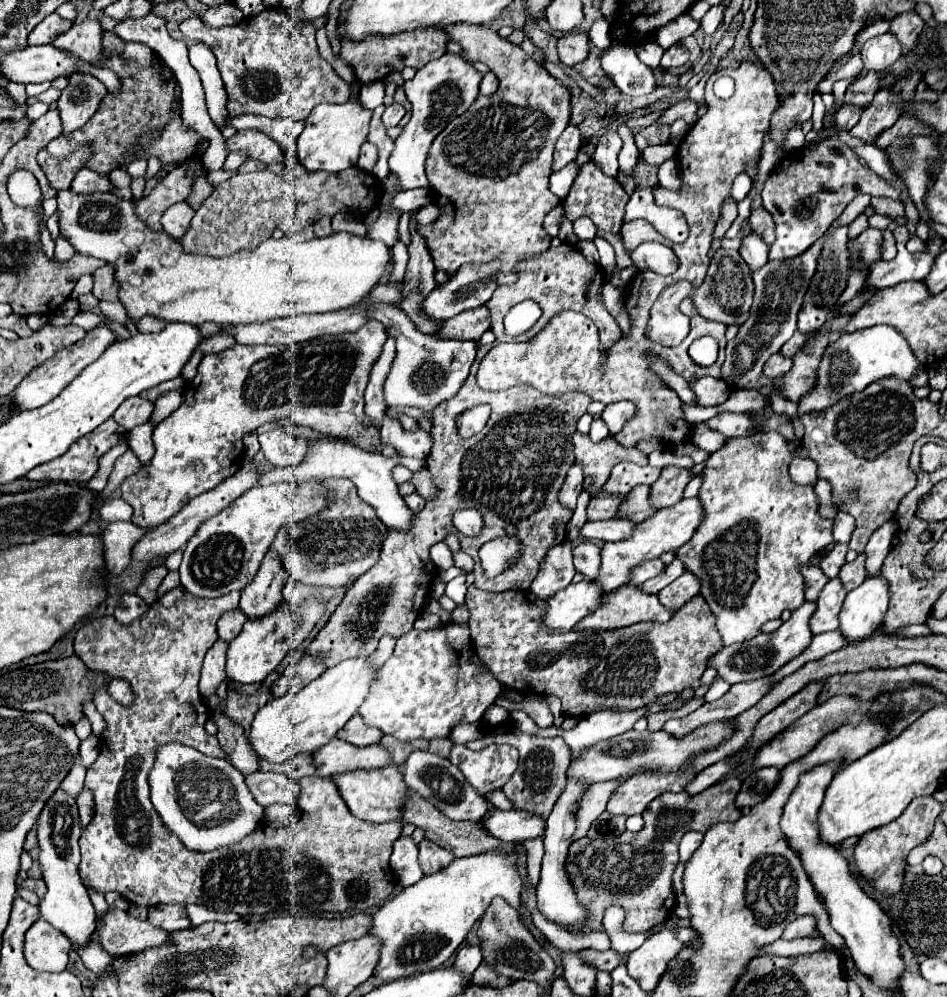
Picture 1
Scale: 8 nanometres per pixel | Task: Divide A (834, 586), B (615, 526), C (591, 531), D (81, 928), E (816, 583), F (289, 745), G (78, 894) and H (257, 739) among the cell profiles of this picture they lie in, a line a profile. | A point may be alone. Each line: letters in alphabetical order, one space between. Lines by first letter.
A
B C
D G
E
F H

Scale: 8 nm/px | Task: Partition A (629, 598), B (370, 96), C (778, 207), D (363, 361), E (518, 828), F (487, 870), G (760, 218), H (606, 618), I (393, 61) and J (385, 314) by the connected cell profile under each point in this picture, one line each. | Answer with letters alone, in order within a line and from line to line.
A H
B
C
D
E
F
G
I
J

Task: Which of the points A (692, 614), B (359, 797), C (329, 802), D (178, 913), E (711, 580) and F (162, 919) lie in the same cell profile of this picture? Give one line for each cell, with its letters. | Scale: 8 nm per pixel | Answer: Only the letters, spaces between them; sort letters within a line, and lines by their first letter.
A
B
C
D F
E

